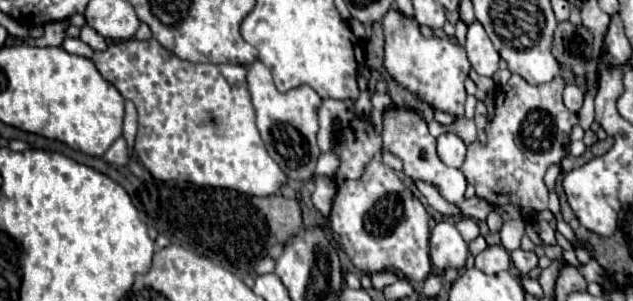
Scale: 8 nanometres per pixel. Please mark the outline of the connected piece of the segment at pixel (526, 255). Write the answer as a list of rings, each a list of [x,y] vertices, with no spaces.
[[[514,250],[514,252],[510,252],[510,258],[512,258],[514,266],[520,270],[520,274],[528,274],[532,268],[538,266],[538,256],[534,252]]]

